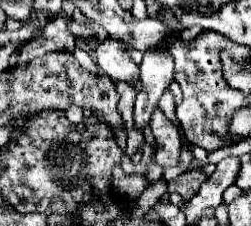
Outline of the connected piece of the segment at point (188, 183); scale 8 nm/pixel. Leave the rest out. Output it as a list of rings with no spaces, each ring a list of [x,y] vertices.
[[[200,171],[182,173],[176,179],[168,181],[168,193],[178,193],[184,199],[184,203],[188,203],[190,197],[194,197],[194,193],[196,193],[196,183],[200,185],[204,179],[206,179],[206,175],[202,175]]]

